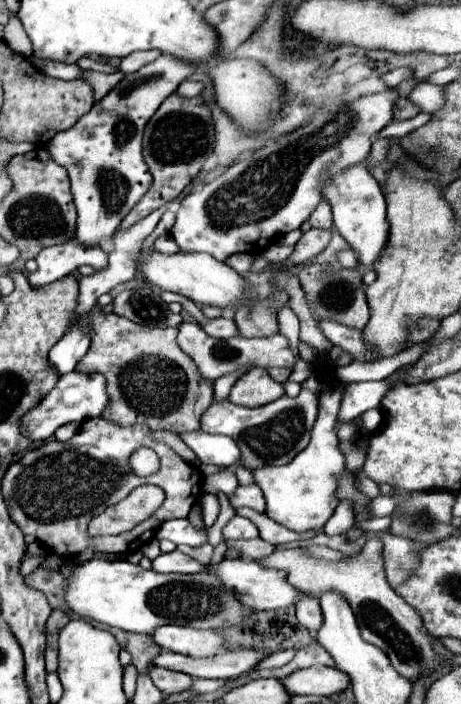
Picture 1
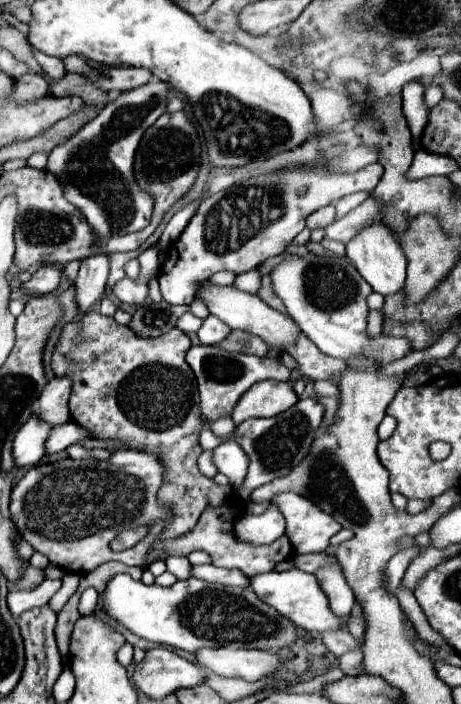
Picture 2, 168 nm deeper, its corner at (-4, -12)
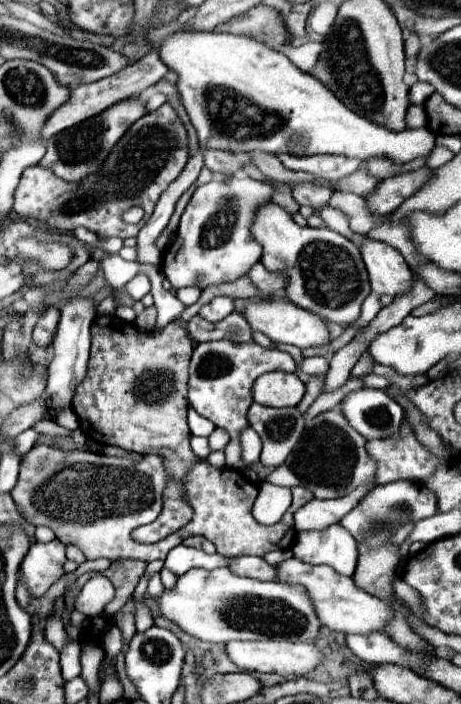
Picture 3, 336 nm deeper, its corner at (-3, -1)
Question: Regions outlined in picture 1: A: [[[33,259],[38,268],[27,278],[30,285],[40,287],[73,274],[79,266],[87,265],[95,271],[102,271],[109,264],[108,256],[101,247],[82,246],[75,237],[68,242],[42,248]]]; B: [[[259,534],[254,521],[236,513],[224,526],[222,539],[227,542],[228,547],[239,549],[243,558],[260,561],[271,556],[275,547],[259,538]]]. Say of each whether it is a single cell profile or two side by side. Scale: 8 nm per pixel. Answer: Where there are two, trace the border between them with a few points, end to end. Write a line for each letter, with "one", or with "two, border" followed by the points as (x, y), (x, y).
A: one
B: two, border (258, 537), (242, 539), (226, 541)

